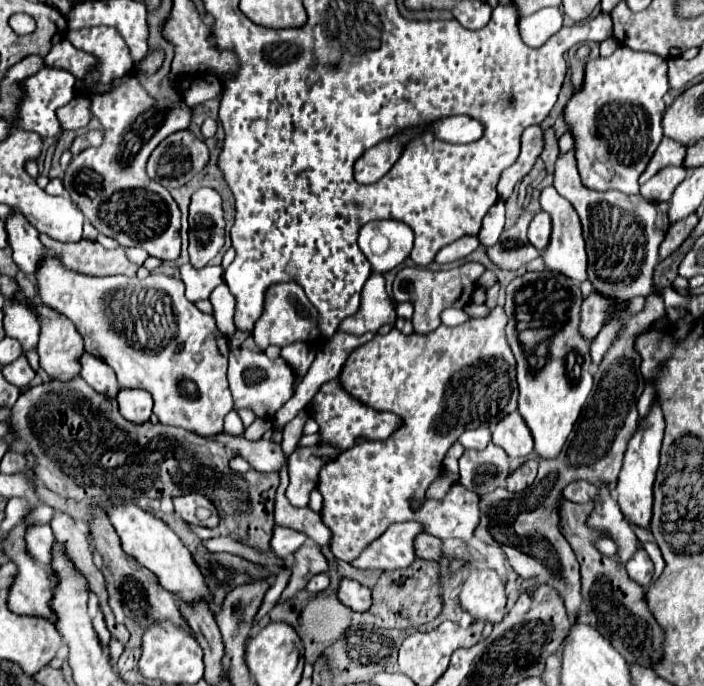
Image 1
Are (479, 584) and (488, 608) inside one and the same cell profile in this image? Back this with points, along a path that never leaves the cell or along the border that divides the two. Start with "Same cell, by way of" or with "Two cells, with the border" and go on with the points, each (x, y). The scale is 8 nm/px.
Same cell, by way of (488, 596)

